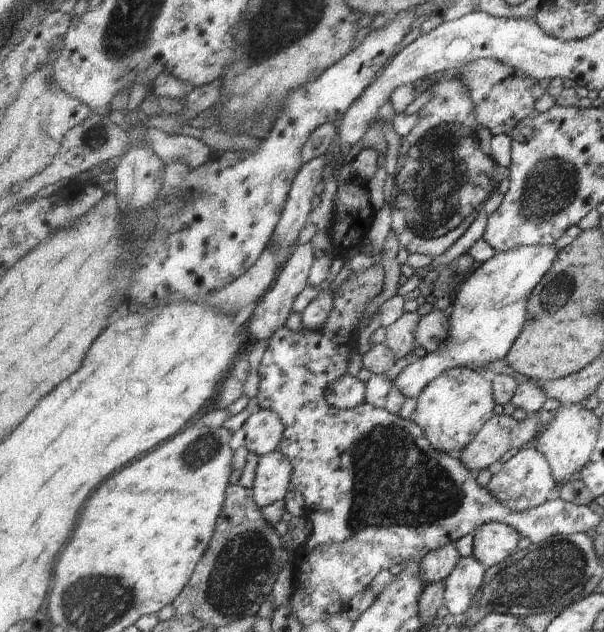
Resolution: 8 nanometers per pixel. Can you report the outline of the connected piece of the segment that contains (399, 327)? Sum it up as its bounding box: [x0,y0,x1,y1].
[387,312,422,359]

